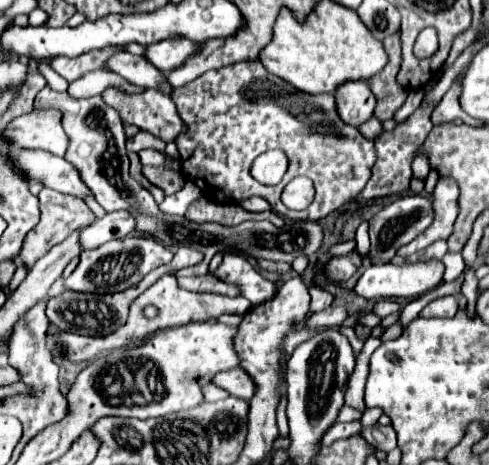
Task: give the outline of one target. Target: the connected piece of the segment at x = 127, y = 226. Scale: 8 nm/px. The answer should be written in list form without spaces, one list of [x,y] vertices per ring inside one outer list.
[[[110,212],[104,218],[98,218],[92,226],[80,232],[82,250],[98,248],[114,238],[126,238],[134,232],[134,218],[128,212]]]

